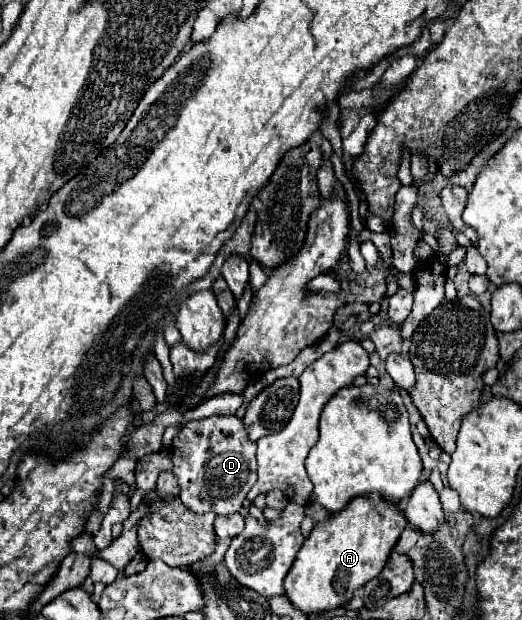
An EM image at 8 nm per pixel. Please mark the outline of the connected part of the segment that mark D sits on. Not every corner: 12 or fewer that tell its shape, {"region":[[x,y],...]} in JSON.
{"region":[[235,415],[187,423],[173,441],[179,499],[237,513],[257,479]]}

